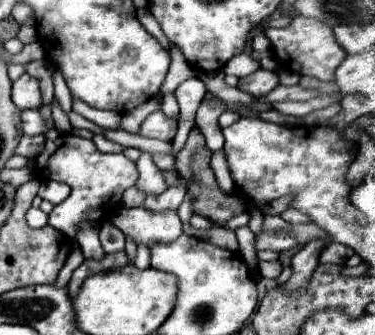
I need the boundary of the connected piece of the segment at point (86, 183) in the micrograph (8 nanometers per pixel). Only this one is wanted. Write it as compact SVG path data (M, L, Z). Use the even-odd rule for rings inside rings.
M73 133L59 135L55 141L47 139L43 151L35 157L35 171L41 179L61 181L71 187L71 197L67 201L55 205L48 216L48 225L63 235L75 239L79 225L85 221L101 223L105 217L115 213L121 207L123 191L137 183L137 167L123 153L101 153L91 139L77 137Z

